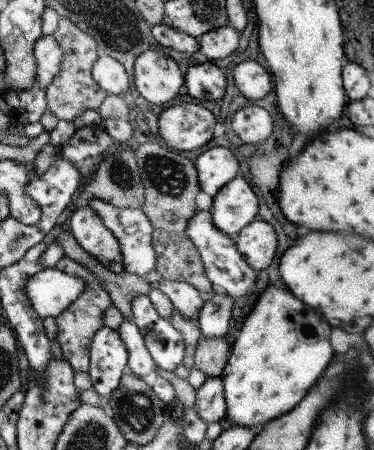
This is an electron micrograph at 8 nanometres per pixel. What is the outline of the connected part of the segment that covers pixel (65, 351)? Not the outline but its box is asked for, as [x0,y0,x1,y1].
[56,256,112,372]

